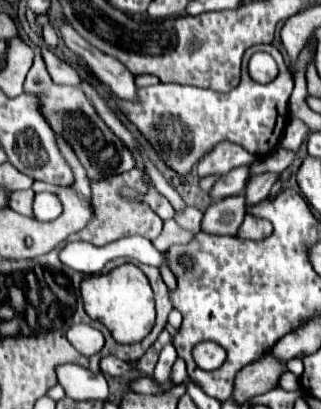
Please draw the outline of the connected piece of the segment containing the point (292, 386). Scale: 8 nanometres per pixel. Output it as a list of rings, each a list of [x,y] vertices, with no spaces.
[[[285,371],[285,373],[281,375],[279,387],[281,387],[281,389],[285,389],[285,391],[297,391],[301,385],[299,385],[299,379],[297,379],[291,371]]]

